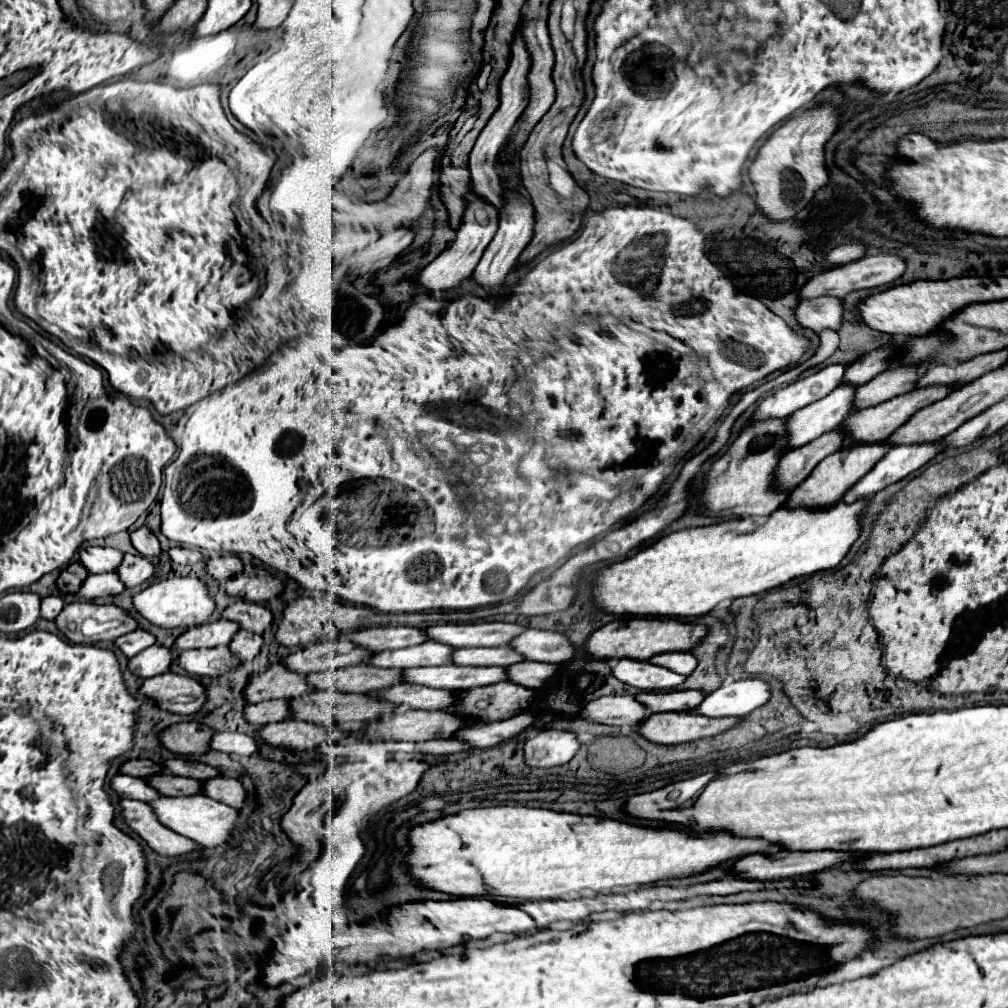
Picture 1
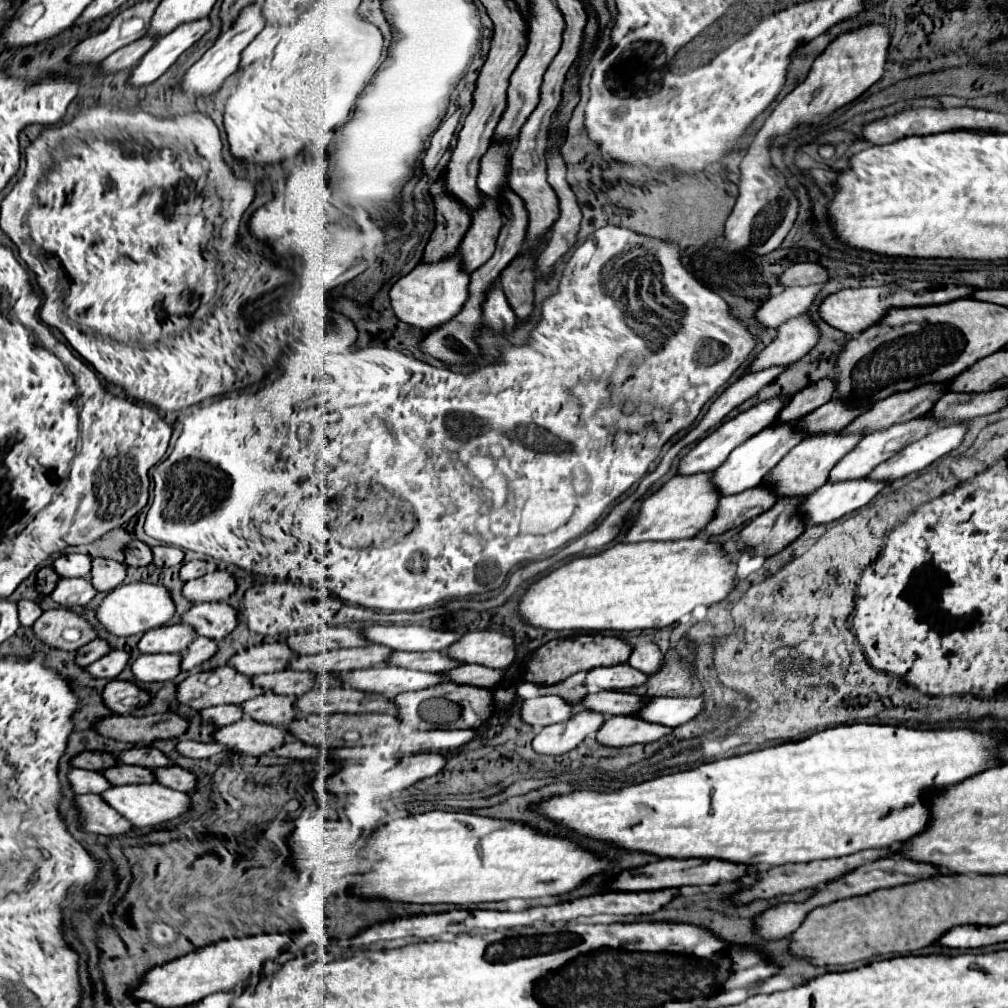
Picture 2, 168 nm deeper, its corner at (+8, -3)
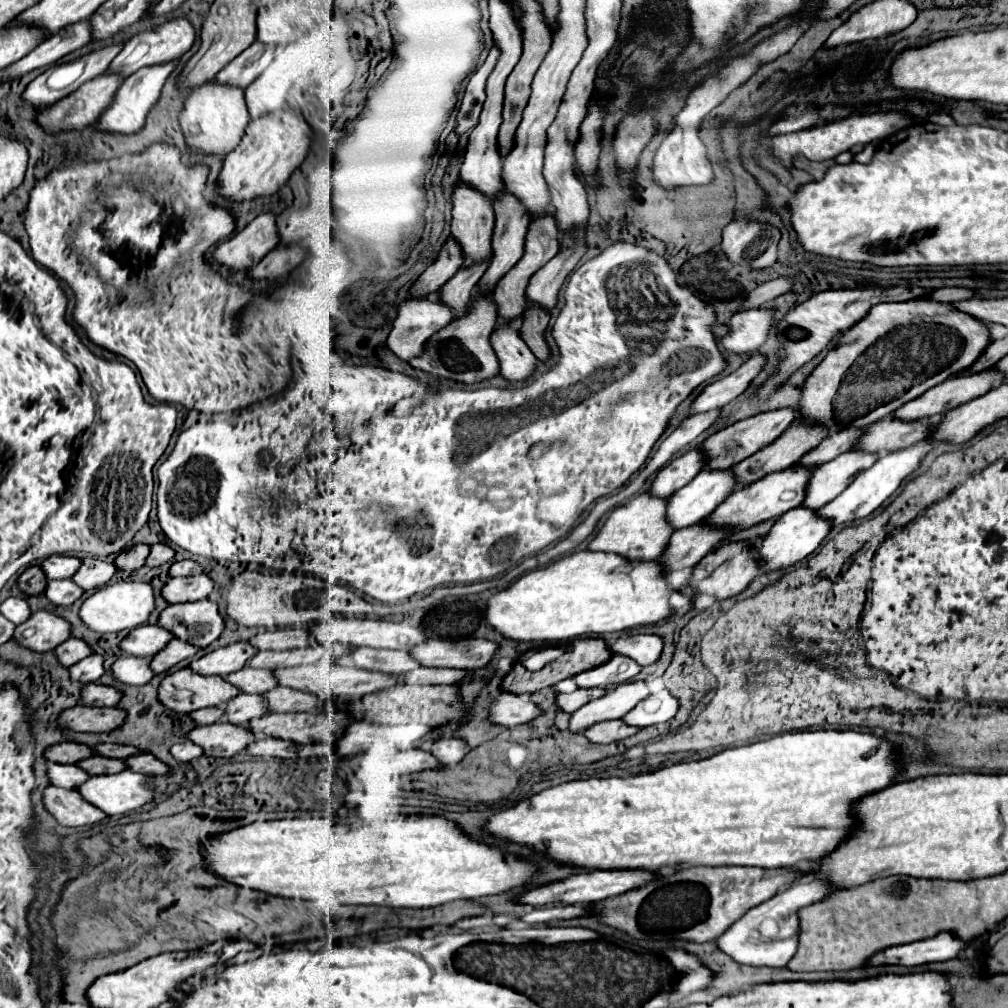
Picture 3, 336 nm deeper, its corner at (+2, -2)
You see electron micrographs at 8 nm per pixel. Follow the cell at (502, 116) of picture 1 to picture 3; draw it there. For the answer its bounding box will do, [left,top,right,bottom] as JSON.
[444,261,490,313]

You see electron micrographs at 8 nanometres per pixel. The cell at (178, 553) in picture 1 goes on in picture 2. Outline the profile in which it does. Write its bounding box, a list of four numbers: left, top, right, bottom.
[152,546,184,568]

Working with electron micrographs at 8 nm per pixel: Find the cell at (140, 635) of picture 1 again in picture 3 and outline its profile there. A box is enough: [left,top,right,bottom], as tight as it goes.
[54,637,94,667]

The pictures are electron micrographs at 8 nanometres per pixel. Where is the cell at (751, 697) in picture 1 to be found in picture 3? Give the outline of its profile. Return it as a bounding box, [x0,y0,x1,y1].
[624,689,680,727]

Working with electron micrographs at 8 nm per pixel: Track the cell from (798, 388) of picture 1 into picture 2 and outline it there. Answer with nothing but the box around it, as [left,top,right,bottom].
[678,398,786,476]

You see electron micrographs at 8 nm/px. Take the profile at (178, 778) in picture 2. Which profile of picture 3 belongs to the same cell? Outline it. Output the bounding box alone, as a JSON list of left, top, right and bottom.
[126,753,170,777]

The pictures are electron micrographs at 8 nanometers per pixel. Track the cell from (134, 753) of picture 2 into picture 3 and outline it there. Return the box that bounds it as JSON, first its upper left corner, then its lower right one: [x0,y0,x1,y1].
[94,743,142,759]

